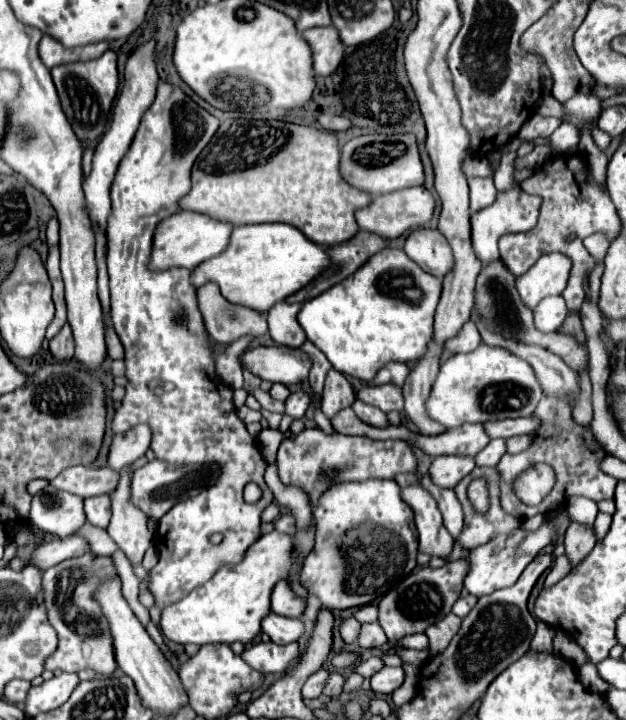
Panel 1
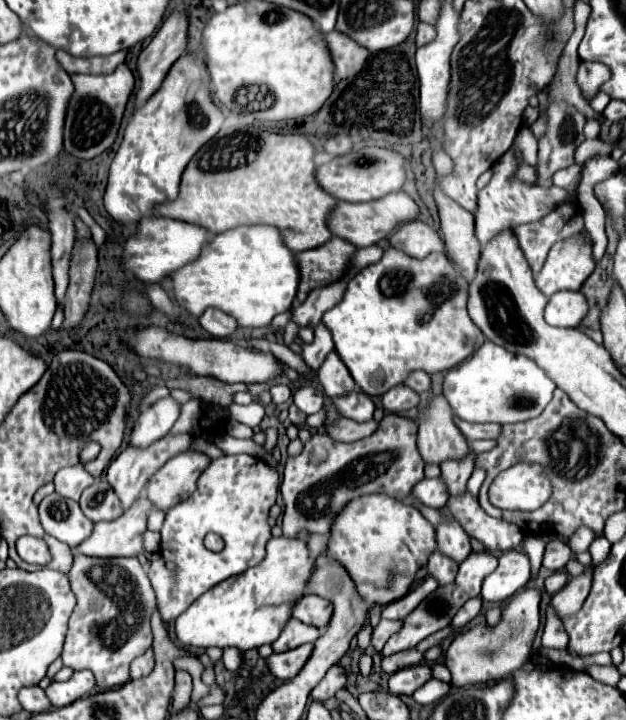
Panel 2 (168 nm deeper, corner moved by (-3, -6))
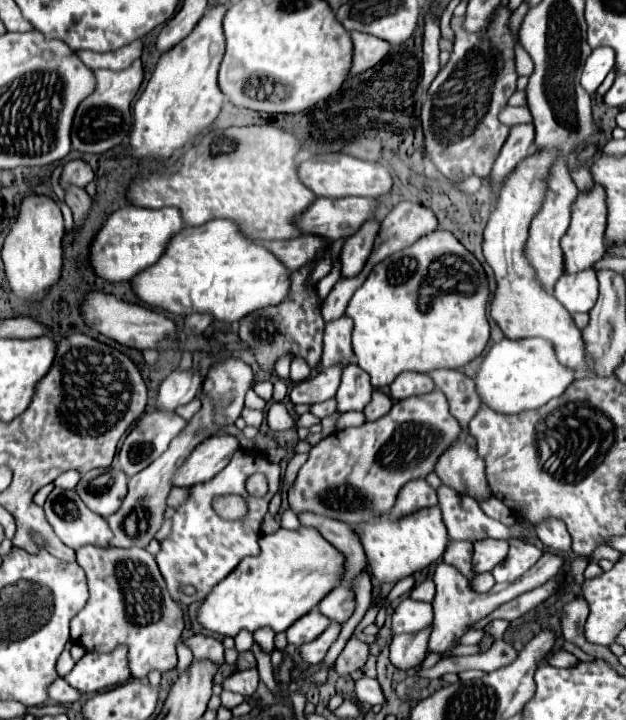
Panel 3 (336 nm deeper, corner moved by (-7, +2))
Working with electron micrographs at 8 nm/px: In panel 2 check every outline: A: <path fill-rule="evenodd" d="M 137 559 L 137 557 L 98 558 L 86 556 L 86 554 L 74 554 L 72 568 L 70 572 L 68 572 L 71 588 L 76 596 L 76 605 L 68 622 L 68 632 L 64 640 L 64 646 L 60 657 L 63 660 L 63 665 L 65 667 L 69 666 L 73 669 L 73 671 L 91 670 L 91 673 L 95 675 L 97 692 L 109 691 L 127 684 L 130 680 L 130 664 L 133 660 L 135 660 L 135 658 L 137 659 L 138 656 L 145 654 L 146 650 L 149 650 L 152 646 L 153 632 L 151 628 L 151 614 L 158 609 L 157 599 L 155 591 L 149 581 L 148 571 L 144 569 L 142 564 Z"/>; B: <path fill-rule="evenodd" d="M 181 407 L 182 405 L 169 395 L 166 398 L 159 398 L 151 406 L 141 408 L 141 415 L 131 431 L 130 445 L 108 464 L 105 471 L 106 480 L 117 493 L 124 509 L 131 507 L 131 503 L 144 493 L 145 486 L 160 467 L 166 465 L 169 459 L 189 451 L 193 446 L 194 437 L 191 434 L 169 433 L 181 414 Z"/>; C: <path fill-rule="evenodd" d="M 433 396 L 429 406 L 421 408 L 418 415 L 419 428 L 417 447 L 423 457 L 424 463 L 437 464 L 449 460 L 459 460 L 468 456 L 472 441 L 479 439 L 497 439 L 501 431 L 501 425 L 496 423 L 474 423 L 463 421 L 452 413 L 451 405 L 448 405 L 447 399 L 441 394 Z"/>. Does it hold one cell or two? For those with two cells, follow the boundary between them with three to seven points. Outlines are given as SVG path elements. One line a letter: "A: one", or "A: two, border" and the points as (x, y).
A: one
B: two, border (168, 433), (149, 445), (130, 445)
C: two, border (453, 414), (452, 417), (455, 425), (469, 442)

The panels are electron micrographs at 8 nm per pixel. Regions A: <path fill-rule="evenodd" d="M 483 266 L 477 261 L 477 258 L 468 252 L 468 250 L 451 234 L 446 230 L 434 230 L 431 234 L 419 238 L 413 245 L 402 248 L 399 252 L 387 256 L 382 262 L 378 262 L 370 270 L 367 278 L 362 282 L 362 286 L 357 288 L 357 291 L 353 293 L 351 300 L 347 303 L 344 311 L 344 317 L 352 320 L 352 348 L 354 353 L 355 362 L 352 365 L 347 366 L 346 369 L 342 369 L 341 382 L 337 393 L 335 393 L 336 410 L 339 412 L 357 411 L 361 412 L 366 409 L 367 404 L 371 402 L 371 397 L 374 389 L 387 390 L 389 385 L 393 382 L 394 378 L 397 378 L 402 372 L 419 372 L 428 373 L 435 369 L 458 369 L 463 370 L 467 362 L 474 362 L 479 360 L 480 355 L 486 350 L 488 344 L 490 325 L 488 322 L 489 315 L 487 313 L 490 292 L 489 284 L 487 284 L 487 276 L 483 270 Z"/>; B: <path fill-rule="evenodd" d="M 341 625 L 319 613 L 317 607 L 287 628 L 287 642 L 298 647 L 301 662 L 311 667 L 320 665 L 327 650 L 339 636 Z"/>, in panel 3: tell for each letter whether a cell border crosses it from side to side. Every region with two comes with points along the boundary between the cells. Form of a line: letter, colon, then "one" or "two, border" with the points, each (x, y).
A: two, border (355, 361), (369, 376), (373, 389)
B: two, border (331, 620), (327, 627), (318, 635), (310, 641), (297, 646)

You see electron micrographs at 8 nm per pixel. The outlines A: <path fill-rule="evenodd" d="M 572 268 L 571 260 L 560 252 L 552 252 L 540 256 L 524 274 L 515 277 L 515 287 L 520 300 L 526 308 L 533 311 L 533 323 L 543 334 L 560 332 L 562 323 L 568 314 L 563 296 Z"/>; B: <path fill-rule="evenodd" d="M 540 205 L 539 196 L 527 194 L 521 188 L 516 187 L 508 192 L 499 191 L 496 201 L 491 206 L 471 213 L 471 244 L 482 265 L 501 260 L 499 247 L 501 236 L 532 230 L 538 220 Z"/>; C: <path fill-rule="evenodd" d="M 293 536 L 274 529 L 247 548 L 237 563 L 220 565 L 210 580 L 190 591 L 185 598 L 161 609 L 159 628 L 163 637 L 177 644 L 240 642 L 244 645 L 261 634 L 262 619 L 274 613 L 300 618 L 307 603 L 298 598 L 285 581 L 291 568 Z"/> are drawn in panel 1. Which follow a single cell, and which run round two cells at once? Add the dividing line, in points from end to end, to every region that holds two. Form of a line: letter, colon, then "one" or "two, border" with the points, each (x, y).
A: two, border (560, 295), (544, 297), (533, 310)
B: one
C: two, border (284, 579), (279, 579), (271, 587), (269, 596), (271, 612)

